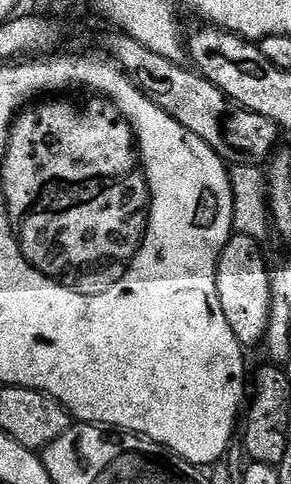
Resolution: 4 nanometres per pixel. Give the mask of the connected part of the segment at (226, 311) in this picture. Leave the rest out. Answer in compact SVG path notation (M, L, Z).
M234 233L223 248L217 265L219 304L223 304L223 316L227 316L227 324L231 324L231 332L235 332L235 340L239 340L243 348L260 347L264 343L271 316L270 271L265 270L265 254L261 246L258 239Z

